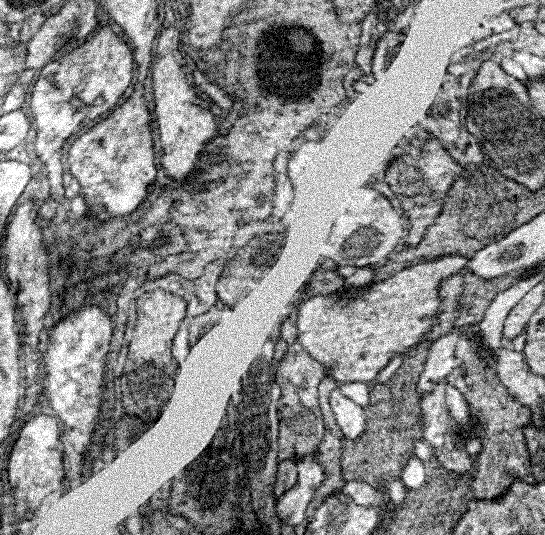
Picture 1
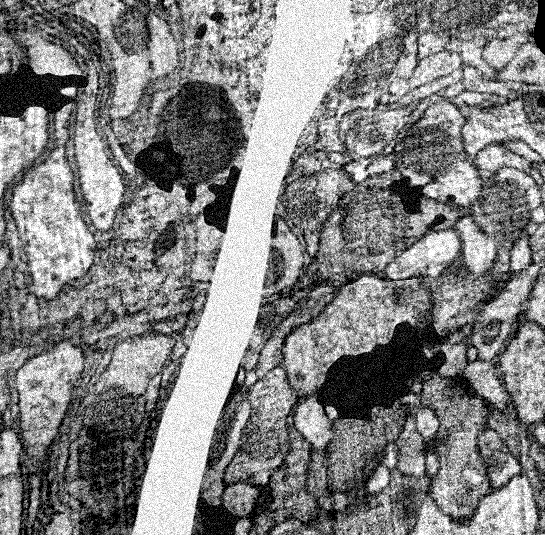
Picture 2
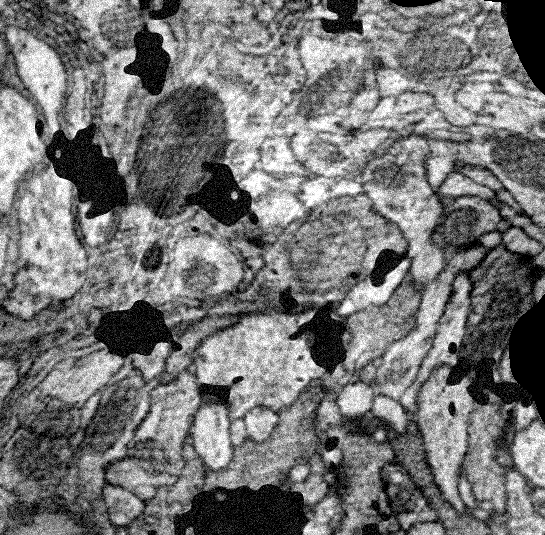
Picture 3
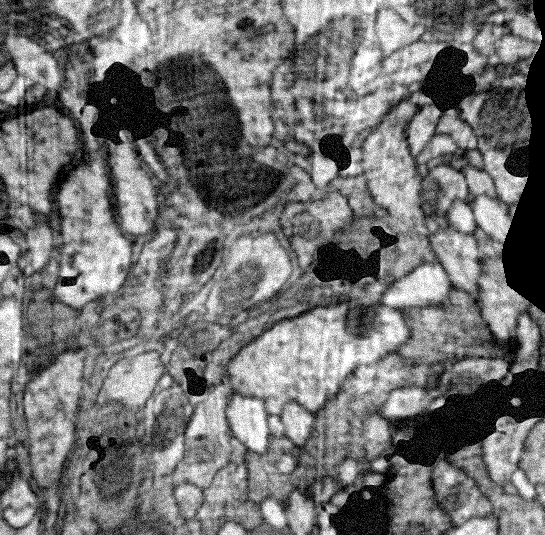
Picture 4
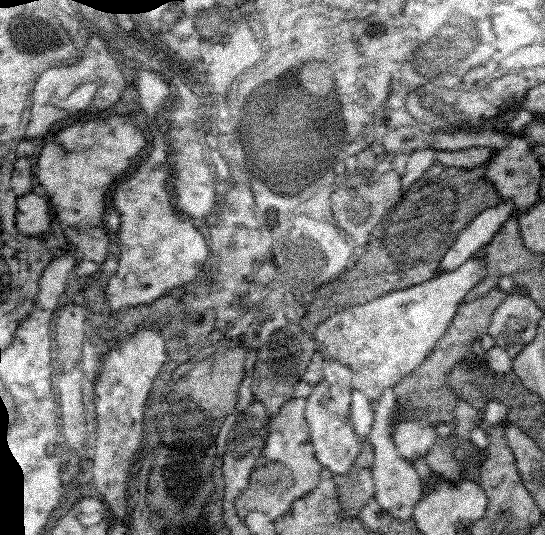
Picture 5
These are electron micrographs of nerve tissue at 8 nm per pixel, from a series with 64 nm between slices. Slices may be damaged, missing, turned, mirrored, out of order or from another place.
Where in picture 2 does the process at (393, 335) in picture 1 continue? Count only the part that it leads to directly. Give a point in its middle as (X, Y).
(356, 337)

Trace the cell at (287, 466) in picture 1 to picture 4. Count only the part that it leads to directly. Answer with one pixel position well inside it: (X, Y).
(189, 498)

